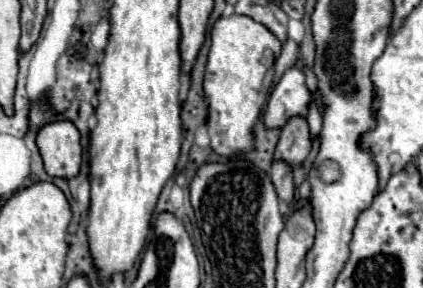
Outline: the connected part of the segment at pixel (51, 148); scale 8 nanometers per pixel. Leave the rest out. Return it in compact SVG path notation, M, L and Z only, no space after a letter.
M71 121L47 123L37 133L37 147L41 151L45 171L51 177L71 179L79 173L83 149L79 143L79 131Z

